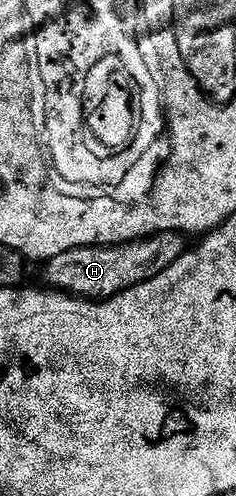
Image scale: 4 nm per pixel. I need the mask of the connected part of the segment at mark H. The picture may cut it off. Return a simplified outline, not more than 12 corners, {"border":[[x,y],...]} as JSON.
{"border":[[165,232],[79,246],[43,263],[49,287],[103,300],[166,272],[186,249]]}

